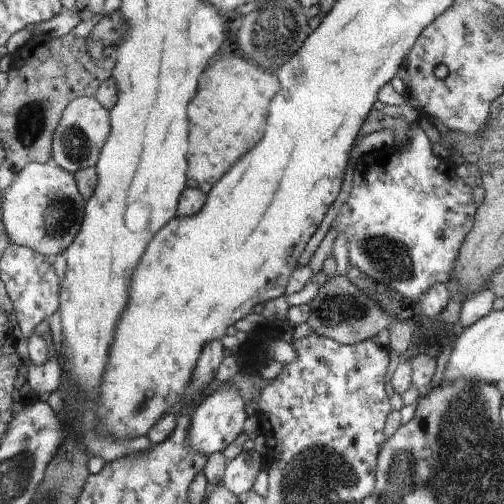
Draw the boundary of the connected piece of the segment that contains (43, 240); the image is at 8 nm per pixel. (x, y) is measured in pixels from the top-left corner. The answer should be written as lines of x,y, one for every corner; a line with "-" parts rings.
53,163
27,164
15,174
10,186
2,192
2,224
12,243
28,247
42,256
54,258
68,248
78,235
84,200
76,188
74,176

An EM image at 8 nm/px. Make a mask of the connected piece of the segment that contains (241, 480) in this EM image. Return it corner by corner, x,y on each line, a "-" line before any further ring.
251,449
242,451
236,458
226,463
221,484
234,496
244,497
252,490
256,477
260,473
262,455

